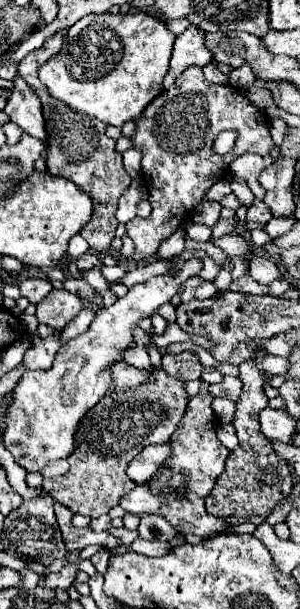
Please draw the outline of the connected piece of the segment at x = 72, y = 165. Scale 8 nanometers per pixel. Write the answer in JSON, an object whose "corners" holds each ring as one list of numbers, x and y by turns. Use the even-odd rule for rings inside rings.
{"corners":[[59,32,51,38,47,38,47,44,43,44,41,50,35,50,33,54,25,56,19,74,39,92,39,98,43,102,43,118,45,118,45,130,47,130,47,140,45,140,47,172,53,176,63,176,67,180,73,180,79,188,83,188,83,192,91,194,91,198,93,198,95,216,83,228,81,236,87,240,89,248,99,254,99,252,107,252,111,246,111,240,115,238,117,200,129,188,131,178,123,168,121,154,115,150,117,140,113,140,105,134,107,124,103,124,101,120,95,120,93,116,85,116,81,112,75,112,67,104,51,98,47,88,37,78,39,66,45,64,63,46,63,36,65,36,65,32]]}

